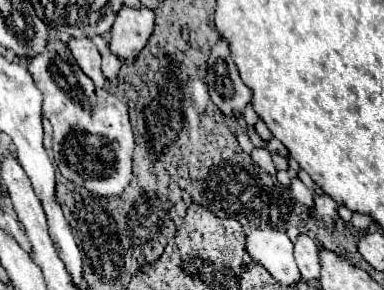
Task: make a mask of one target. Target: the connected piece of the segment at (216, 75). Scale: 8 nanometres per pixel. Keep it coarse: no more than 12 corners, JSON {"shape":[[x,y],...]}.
{"shape":[[226,41],[208,57],[212,103],[226,117],[240,117],[250,103]]}

